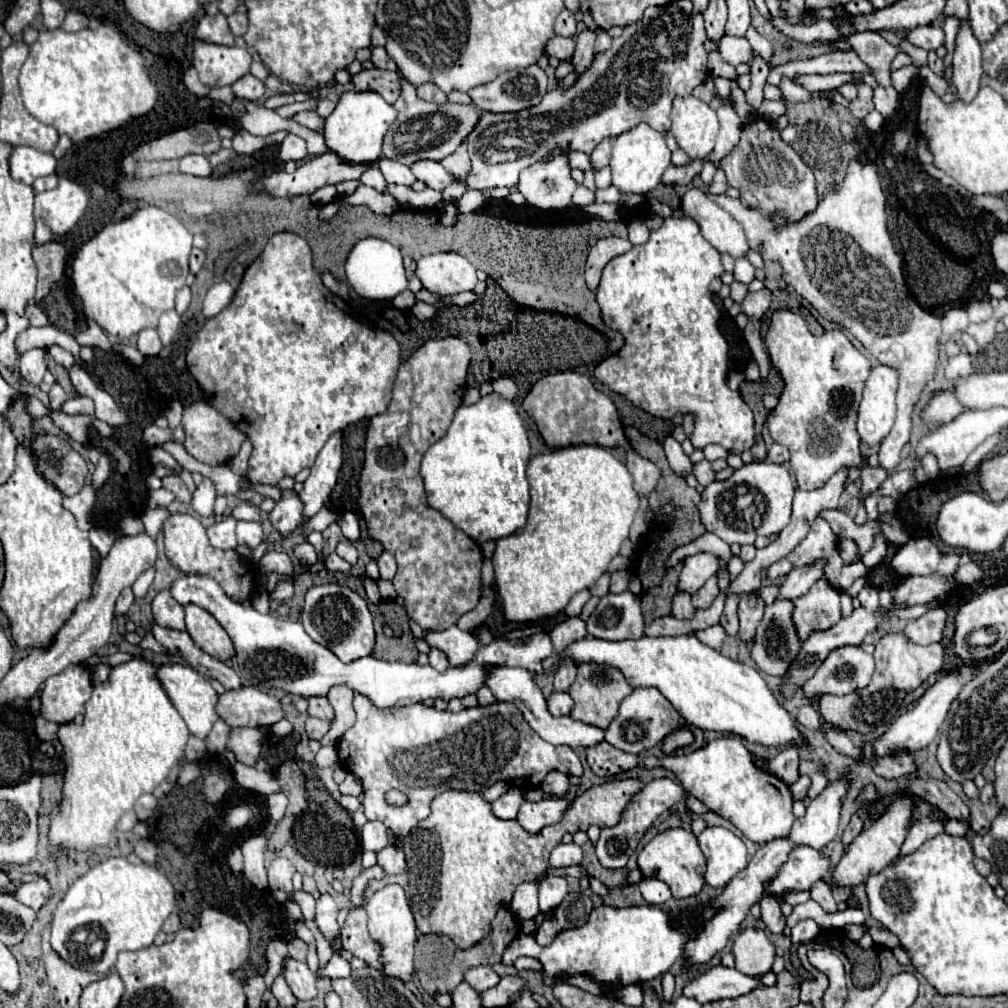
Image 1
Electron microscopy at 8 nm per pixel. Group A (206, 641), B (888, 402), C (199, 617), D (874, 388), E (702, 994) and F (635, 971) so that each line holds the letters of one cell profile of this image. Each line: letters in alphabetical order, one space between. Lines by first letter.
A C
B D
E
F

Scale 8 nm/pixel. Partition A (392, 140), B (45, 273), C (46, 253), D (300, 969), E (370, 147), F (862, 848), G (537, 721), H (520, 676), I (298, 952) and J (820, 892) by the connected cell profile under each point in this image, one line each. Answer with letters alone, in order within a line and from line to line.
A
B C
D
E
F
G H
I
J

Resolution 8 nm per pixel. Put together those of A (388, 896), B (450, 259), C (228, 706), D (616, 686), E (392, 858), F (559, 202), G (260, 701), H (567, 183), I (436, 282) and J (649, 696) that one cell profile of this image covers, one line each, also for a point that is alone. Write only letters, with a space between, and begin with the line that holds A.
A
B I
C G
D
E
F H
J

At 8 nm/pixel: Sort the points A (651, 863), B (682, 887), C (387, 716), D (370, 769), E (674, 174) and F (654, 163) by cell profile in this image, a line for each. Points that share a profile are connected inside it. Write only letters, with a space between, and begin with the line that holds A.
A B
C D
E
F

